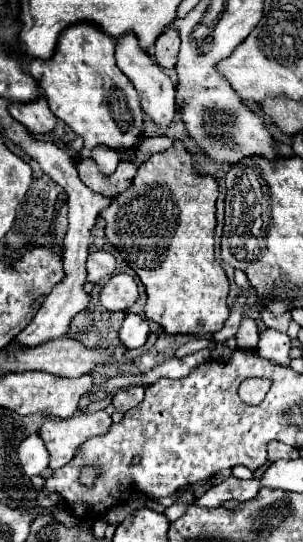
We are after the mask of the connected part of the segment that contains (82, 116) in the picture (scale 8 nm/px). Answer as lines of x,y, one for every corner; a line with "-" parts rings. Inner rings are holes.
80,21
70,27
66,27
60,37
58,45
54,49
54,55
50,59
32,59
30,61
30,73
42,87
50,111
62,119
70,129
84,139
84,151
80,151
82,157
90,157
90,149
96,145
108,145
116,151
130,149
138,137
142,135
142,107
138,99
138,91
134,91
134,85
126,75
116,67
114,61
114,39
104,33
100,27
96,27
90,21

